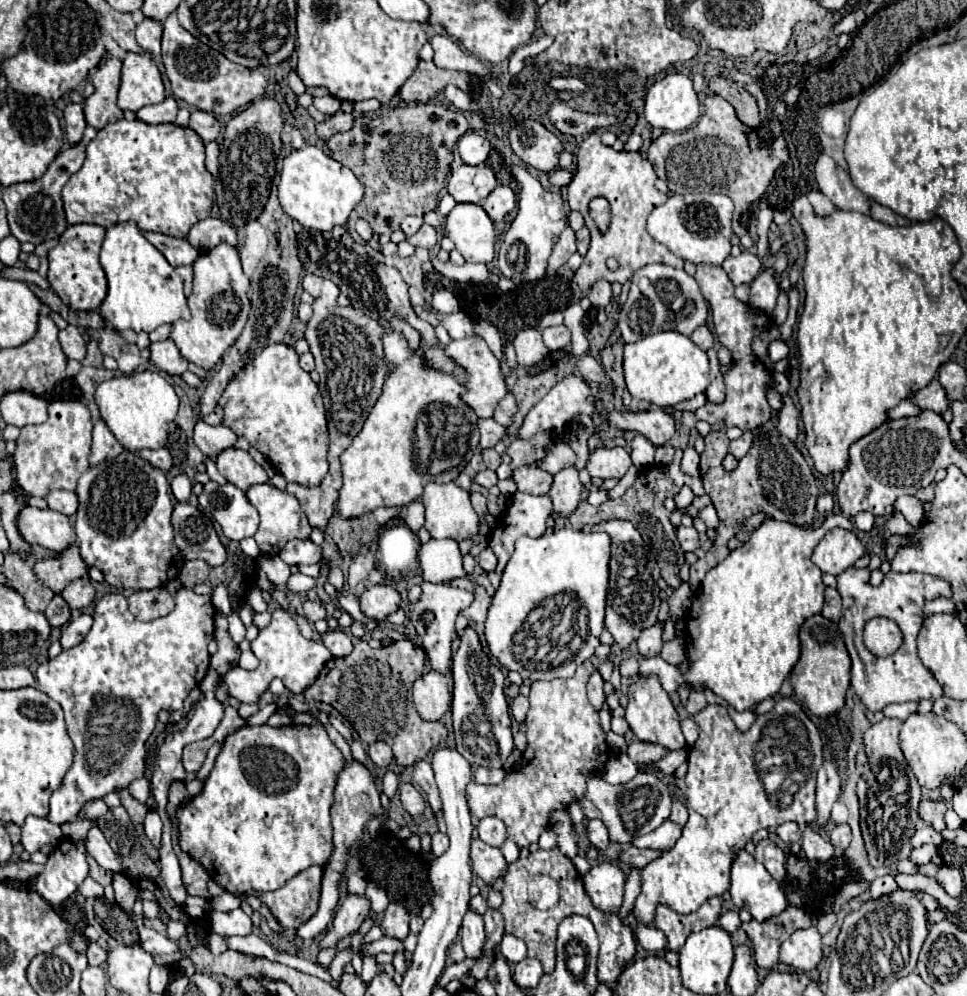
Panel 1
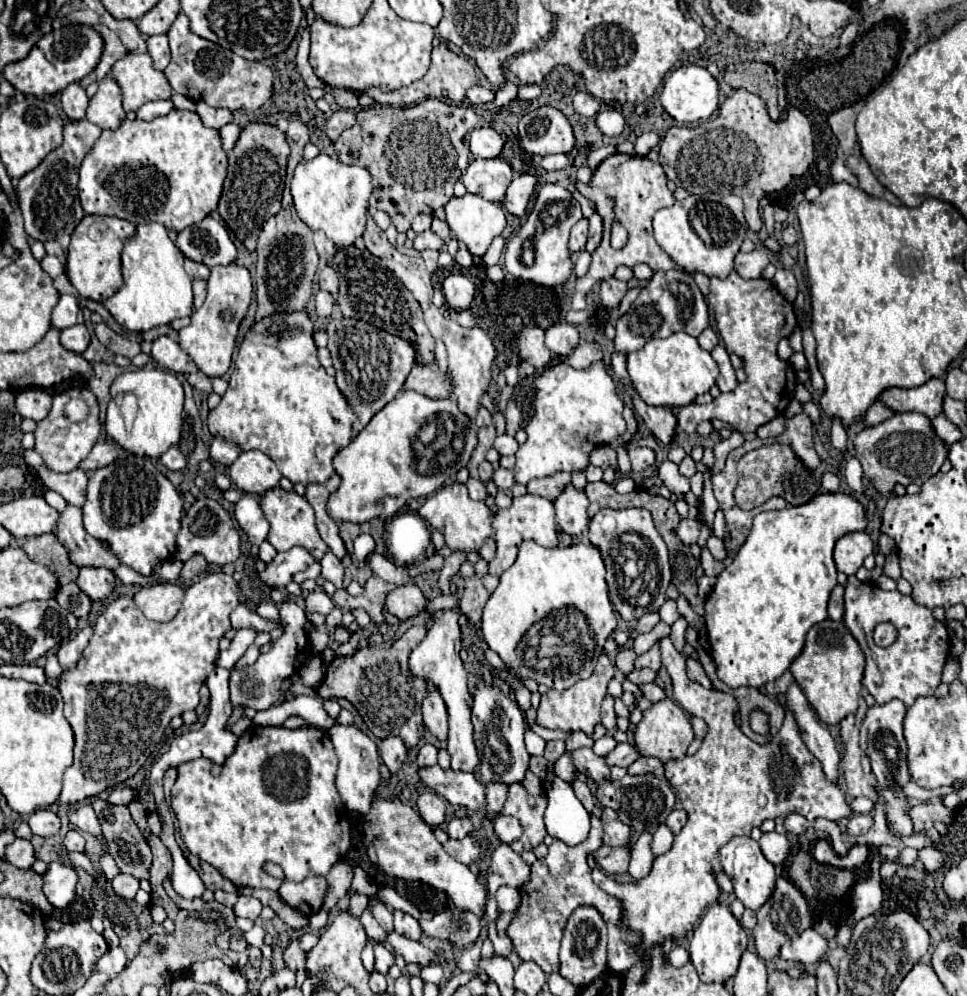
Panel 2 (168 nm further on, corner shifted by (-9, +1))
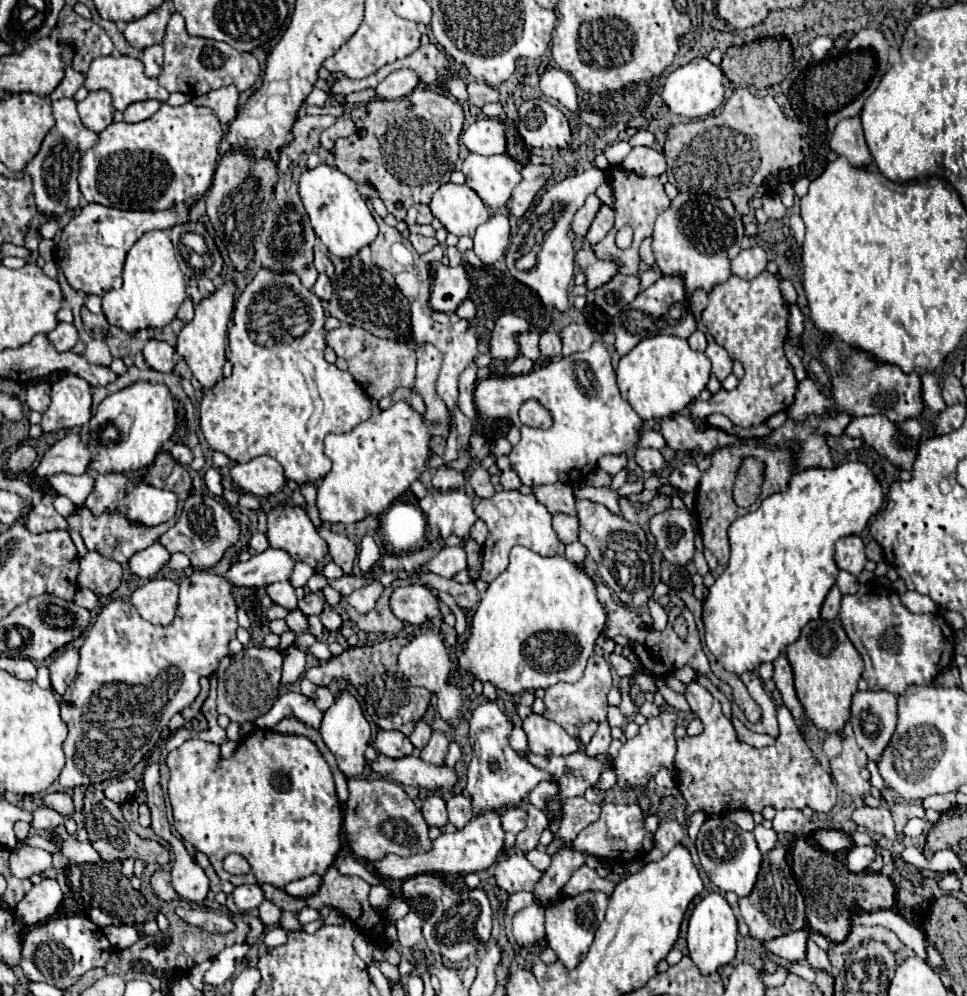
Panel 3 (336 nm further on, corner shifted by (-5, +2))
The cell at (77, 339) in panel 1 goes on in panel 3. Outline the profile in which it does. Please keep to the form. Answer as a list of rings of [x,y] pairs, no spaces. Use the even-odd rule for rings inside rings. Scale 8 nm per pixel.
[[[60,322],[60,324],[58,324],[54,330],[50,330],[46,336],[48,336],[50,344],[52,344],[58,352],[70,350],[70,348],[76,344],[76,340],[78,340],[78,332],[76,332],[74,324],[64,324],[64,322]]]

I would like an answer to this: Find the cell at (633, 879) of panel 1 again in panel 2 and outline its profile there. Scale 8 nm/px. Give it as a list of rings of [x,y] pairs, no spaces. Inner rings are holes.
[[[642,833],[638,837],[638,841],[634,843],[632,847],[632,861],[630,861],[630,867],[628,867],[628,873],[638,881],[638,879],[644,879],[644,875],[650,873],[652,869],[652,861],[654,861],[654,855],[650,851],[650,841],[652,841],[652,835],[650,833]]]

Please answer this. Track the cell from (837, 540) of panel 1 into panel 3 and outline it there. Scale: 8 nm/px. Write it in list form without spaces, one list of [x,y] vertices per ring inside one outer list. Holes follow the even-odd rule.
[[[844,536],[836,542],[836,564],[840,570],[846,570],[854,576],[858,576],[864,570],[866,554],[860,536]]]

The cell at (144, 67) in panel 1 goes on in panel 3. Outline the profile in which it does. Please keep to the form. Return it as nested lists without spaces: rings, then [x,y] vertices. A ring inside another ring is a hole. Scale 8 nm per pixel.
[[[102,56],[102,58],[96,58],[90,64],[90,70],[88,70],[86,80],[84,80],[84,88],[86,90],[108,90],[110,96],[112,96],[112,106],[118,112],[124,112],[126,106],[130,106],[134,102],[140,102],[140,100],[155,99],[166,102],[170,95],[167,90],[164,90],[158,84],[156,78],[148,78],[144,74],[144,64],[140,60],[130,58],[130,56],[118,56],[118,58]]]

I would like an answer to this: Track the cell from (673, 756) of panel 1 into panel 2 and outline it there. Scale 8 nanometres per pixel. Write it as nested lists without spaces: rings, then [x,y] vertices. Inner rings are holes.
[[[640,757],[628,767],[630,775],[642,775],[642,773],[652,773],[652,775],[658,773],[660,775],[662,771],[664,771],[664,763],[656,757]]]

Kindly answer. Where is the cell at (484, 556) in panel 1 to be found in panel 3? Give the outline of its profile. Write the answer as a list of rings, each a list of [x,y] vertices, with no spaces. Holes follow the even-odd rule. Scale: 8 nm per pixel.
[[[476,520],[474,526],[472,526],[472,530],[470,530],[470,538],[474,538],[482,546],[484,540],[486,540],[486,534],[488,534],[488,530],[486,530],[484,522],[482,520]]]

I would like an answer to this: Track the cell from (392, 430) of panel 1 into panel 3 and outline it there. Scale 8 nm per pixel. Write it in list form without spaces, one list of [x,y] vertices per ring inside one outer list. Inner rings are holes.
[[[406,402],[392,404],[388,410],[370,416],[366,422],[362,422],[358,428],[346,434],[328,434],[324,438],[324,446],[326,456],[332,460],[332,470],[318,484],[316,506],[320,510],[320,518],[328,524],[334,522],[352,524],[366,516],[380,516],[424,472],[424,466],[432,452],[428,446],[432,434],[444,434],[444,426],[426,424],[424,418],[418,412],[414,412]]]

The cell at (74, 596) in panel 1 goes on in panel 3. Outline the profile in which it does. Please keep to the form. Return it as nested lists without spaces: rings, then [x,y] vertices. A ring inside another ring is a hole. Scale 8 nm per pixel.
[[[88,552],[80,558],[78,586],[88,588],[98,596],[112,594],[122,582],[122,566],[116,560],[104,558],[98,552]]]

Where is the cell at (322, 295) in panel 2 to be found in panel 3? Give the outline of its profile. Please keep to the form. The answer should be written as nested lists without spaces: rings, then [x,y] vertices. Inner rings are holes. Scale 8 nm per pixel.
[[[318,274],[318,280],[314,284],[314,292],[322,298],[322,300],[330,300],[332,296],[332,282],[326,274]]]

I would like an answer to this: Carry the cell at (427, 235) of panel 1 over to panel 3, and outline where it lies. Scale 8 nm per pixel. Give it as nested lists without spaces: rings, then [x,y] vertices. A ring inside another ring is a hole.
[[[412,236],[410,238],[412,240],[412,244],[414,244],[414,248],[418,250],[418,254],[424,254],[424,252],[428,252],[432,246],[436,246],[438,242],[436,242],[436,238],[424,238],[424,236]]]

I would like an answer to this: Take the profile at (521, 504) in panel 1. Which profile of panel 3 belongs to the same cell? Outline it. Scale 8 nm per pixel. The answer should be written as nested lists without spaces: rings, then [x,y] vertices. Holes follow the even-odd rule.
[[[502,490],[492,498],[482,500],[476,506],[476,516],[482,518],[488,526],[488,538],[482,548],[482,572],[484,582],[492,582],[508,566],[508,554],[512,546],[522,544],[540,556],[554,556],[558,550],[558,536],[552,528],[552,514],[544,504],[536,500],[534,494],[520,494],[518,490]]]

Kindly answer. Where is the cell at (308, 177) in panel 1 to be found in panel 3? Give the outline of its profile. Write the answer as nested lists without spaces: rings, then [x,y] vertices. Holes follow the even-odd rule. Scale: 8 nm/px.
[[[320,164],[314,170],[304,170],[300,176],[300,198],[310,216],[316,236],[334,256],[352,258],[364,246],[372,244],[374,238],[378,236],[378,224],[366,200],[360,196],[356,182],[342,174],[338,168]]]

